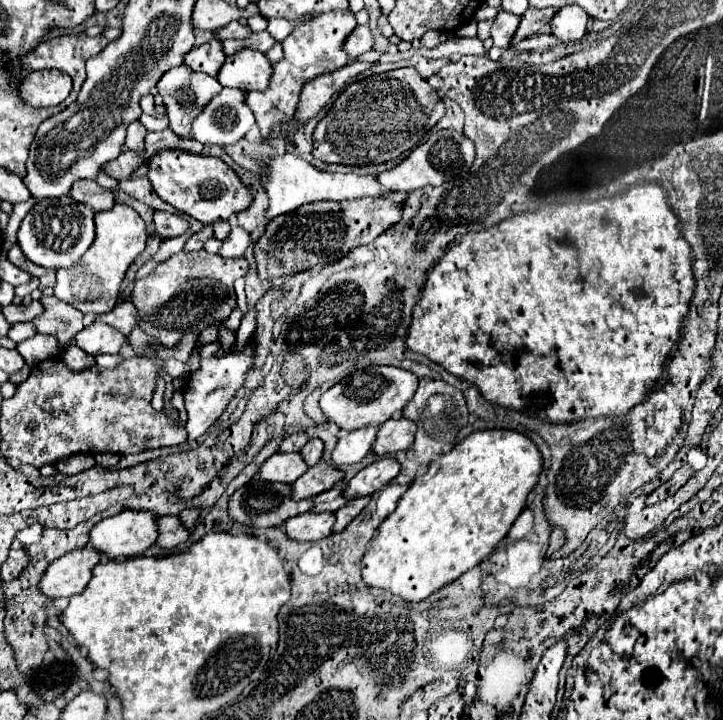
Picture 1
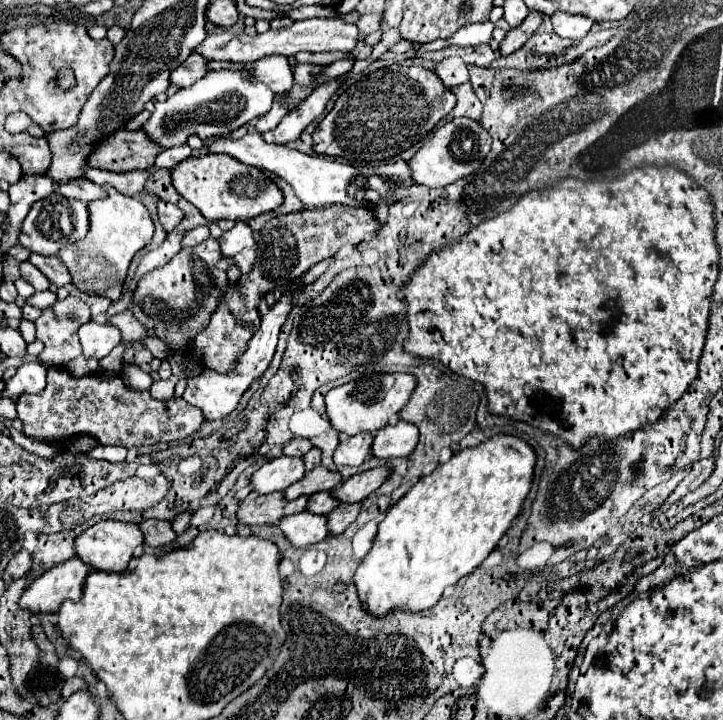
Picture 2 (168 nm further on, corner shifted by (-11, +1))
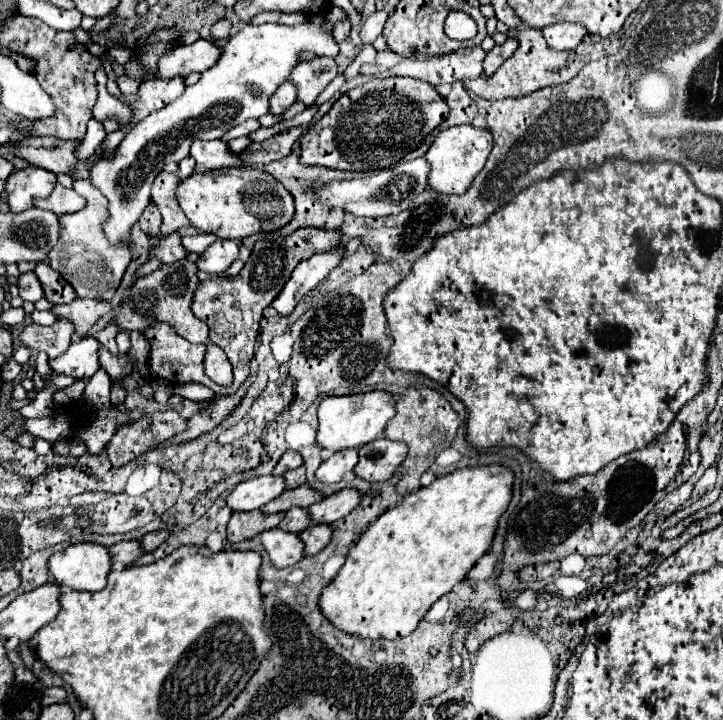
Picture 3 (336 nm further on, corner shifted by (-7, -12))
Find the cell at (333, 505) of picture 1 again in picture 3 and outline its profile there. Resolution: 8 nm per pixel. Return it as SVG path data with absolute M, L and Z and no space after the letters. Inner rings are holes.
M292 507L286 511L286 517L280 521L278 529L284 529L284 531L290 531L290 533L300 533L304 531L308 525L310 525L310 515L306 509L300 509L300 507Z

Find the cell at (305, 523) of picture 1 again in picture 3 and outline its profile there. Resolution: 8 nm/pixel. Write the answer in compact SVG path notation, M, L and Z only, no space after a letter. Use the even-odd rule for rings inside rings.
M268 529L258 537L274 567L292 567L302 559L302 543L298 535L280 529Z

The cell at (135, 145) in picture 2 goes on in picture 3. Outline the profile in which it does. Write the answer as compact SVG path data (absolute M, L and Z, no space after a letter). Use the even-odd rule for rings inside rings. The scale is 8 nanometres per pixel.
M30 137L30 139L22 139L10 149L14 155L26 159L28 163L44 167L52 173L70 173L76 179L88 179L92 163L98 163L106 155L102 157L92 155L88 161L78 161L74 155L76 147L78 141L64 141L56 137ZM70 165L74 165L76 169L70 171Z

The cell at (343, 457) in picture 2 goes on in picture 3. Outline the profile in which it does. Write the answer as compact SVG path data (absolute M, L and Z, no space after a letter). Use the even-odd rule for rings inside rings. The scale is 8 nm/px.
M344 449L334 453L316 469L316 479L320 483L338 483L344 473L356 467L356 449Z

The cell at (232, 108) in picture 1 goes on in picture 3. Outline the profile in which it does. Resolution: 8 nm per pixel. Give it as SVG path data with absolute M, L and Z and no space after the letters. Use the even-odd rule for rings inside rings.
M304 21L294 27L278 23L248 23L228 39L216 65L204 71L196 85L186 87L176 101L134 125L114 153L90 169L90 183L108 199L108 219L104 221L106 239L110 243L130 239L132 225L150 203L154 177L162 171L162 165L170 161L178 163L188 157L188 147L194 139L220 139L238 123L266 115L272 93L288 81L292 69L300 63L302 53L336 57L338 43L322 23L314 21Z

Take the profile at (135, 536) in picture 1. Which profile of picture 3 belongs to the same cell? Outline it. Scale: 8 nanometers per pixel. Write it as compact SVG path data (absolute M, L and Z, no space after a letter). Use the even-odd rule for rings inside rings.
M76 543L54 553L48 559L52 583L74 591L100 591L106 585L106 575L112 563L108 549L96 543Z

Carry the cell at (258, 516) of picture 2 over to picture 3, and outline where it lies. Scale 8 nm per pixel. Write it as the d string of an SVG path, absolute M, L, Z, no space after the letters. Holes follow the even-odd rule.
M260 511L232 513L232 517L228 521L228 529L226 529L228 531L226 541L238 543L244 539L252 539L252 537L260 535L260 531L274 529L282 517L284 517L284 513L272 513L272 515L264 515Z

